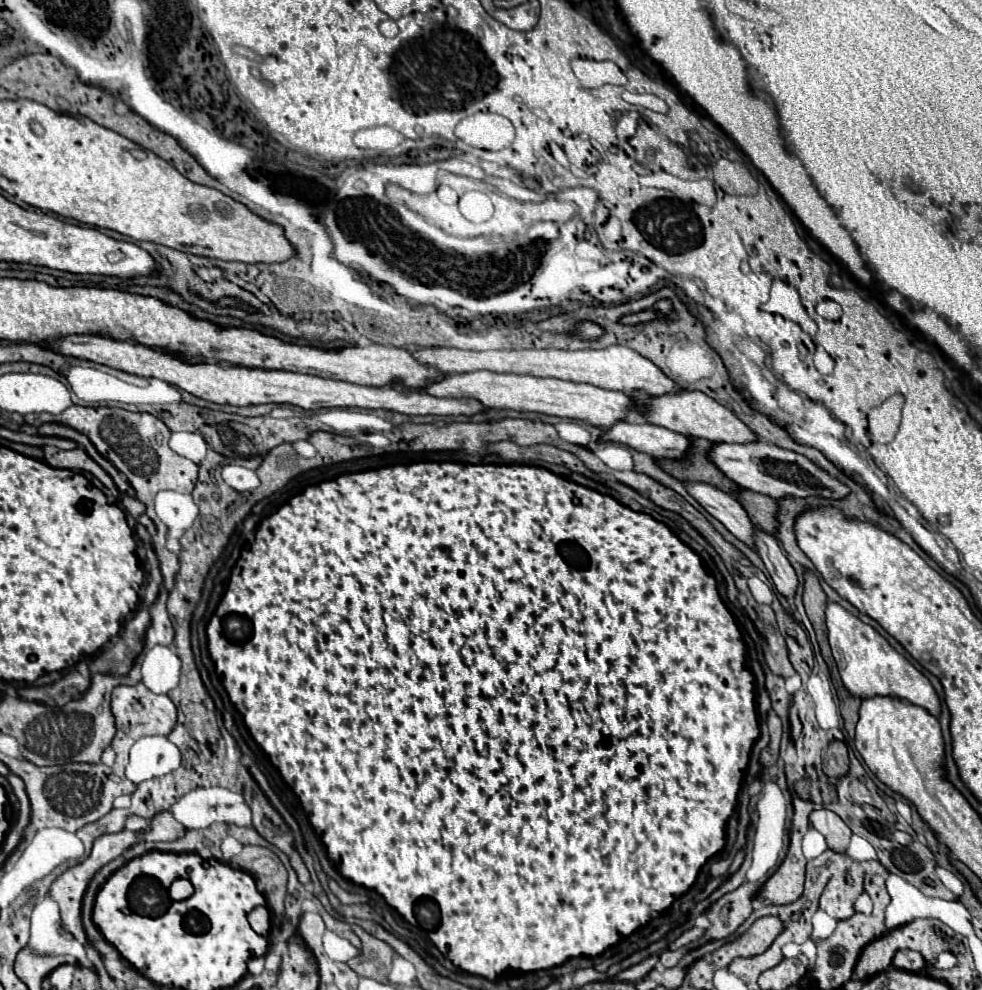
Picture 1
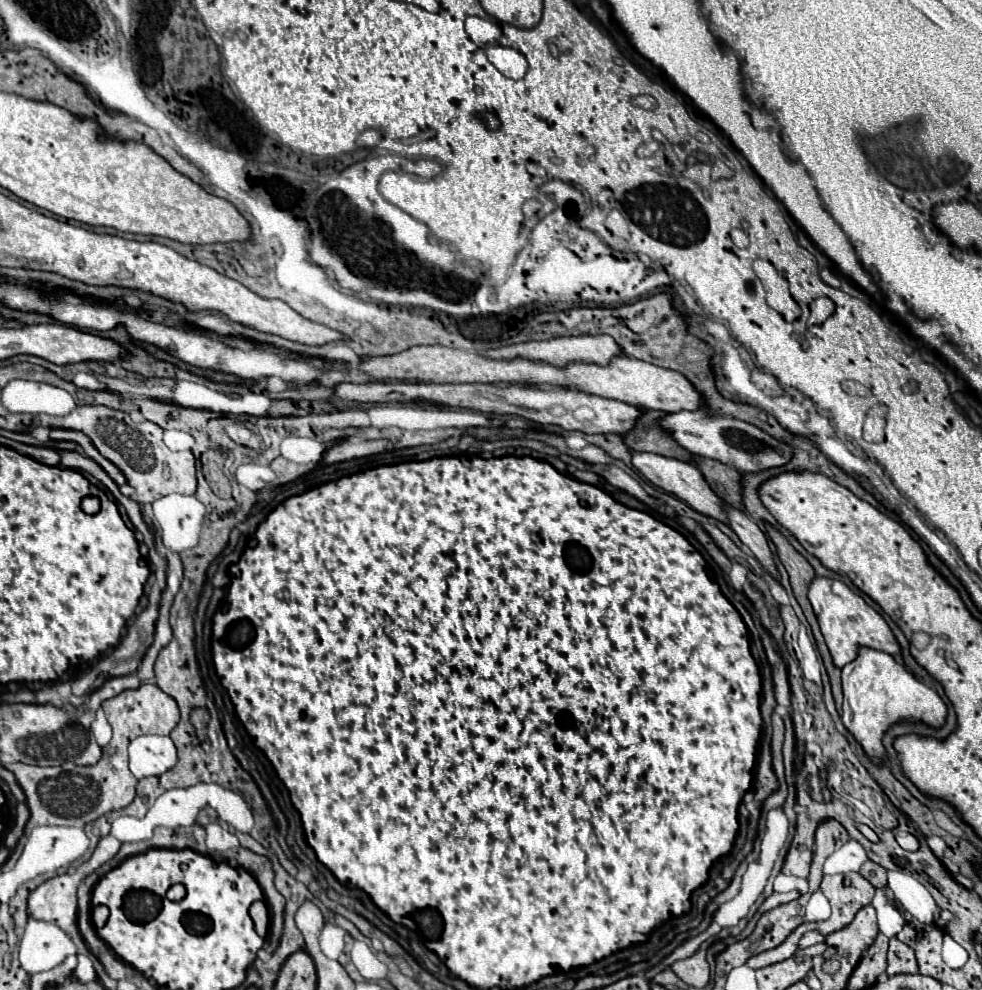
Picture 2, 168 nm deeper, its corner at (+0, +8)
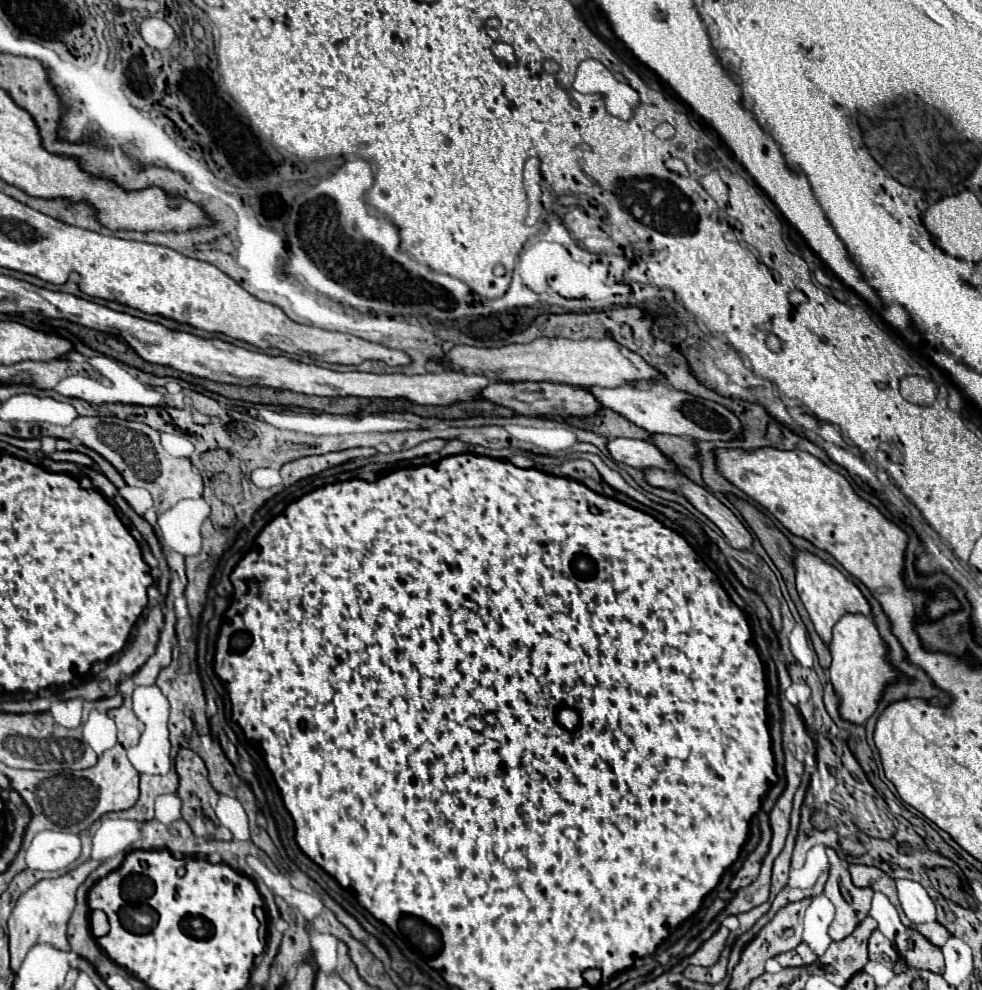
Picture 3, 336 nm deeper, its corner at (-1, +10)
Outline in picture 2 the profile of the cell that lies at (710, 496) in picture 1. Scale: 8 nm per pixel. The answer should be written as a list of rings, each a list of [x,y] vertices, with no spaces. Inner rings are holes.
[[[633,453],[633,465],[655,487],[659,487],[659,489],[663,489],[667,493],[677,495],[679,499],[683,499],[685,503],[689,503],[695,511],[699,511],[699,513],[703,513],[707,517],[713,517],[713,519],[725,523],[725,511],[721,511],[721,503],[723,503],[721,497],[709,487],[709,483],[705,481],[703,473],[695,465],[679,461],[679,459],[667,459],[667,457],[655,455],[655,453]]]

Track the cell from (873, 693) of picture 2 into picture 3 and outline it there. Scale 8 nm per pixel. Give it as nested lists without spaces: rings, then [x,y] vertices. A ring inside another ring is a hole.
[[[846,613],[836,621],[828,649],[832,655],[828,671],[830,681],[834,679],[836,693],[840,695],[840,715],[846,721],[862,725],[876,711],[882,689],[896,677],[896,671],[886,661],[886,645],[878,635],[872,617],[862,613]]]

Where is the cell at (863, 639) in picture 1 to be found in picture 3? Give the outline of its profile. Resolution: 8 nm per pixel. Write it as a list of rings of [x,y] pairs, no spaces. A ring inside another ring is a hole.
[[[796,549],[794,555],[794,569],[796,569],[796,591],[800,595],[800,601],[804,603],[816,633],[822,637],[824,643],[830,643],[832,637],[832,627],[838,621],[838,617],[842,617],[842,613],[864,613],[864,615],[872,615],[870,613],[870,605],[864,599],[864,595],[860,593],[860,589],[848,581],[834,565],[822,561],[820,557],[808,553],[808,551],[800,551]]]

